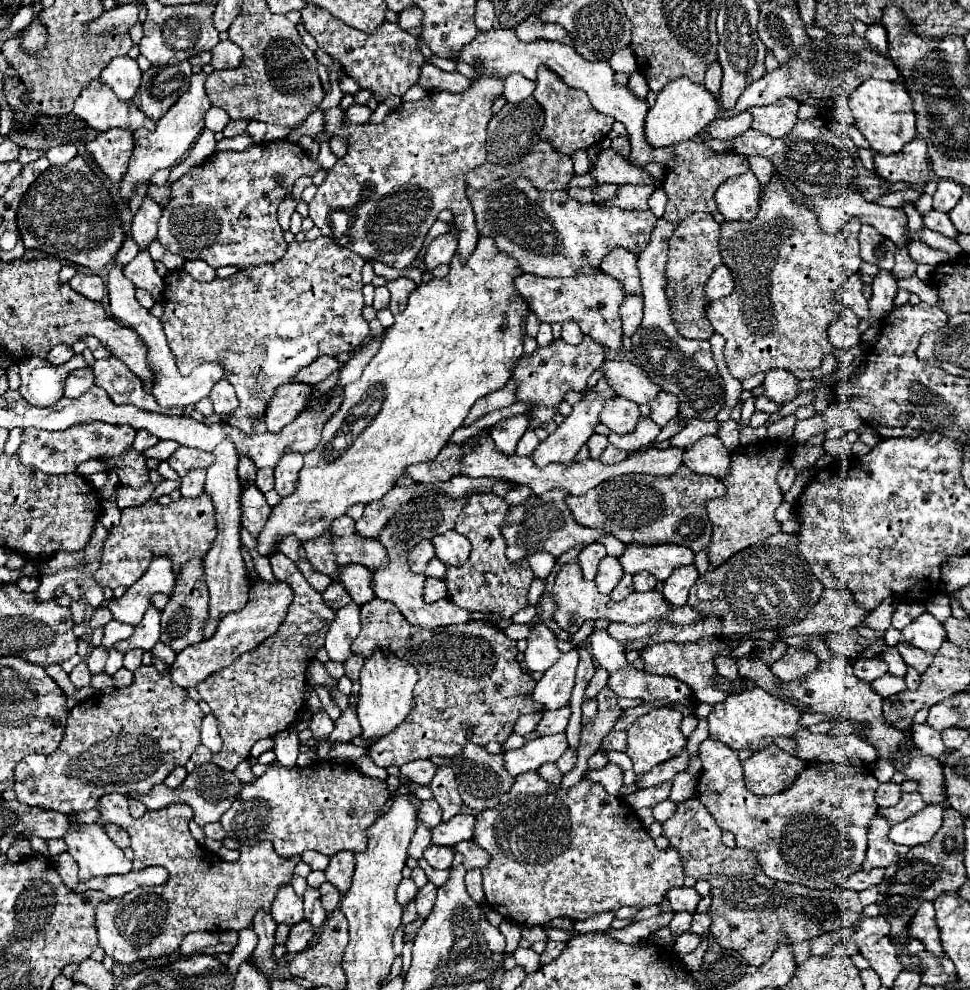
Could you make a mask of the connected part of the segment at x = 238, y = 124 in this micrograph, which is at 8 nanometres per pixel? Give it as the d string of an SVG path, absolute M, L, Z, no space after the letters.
M245 119L231 121L231 123L223 129L223 135L225 135L225 137L235 137L235 135L241 135L241 133L245 133L245 131L247 131L247 125L249 125L249 121L245 121Z

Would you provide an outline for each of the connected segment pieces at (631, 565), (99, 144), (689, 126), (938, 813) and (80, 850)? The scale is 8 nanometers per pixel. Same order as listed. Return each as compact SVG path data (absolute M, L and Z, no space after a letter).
M625 545L619 557L625 573L649 571L659 581L665 581L677 567L695 563L695 553L679 545Z
M125 129L103 131L95 141L87 143L87 153L93 155L111 181L121 181L133 153L133 133Z
M687 77L673 79L667 83L667 87L663 87L661 93L657 93L657 101L647 113L645 123L647 141L653 147L667 147L677 145L681 141L689 141L695 135L699 135L711 121L715 121L717 113L719 113L719 101L705 85L697 85Z
M945 803L928 805L923 811L909 817L907 821L893 825L889 839L897 845L907 845L907 847L915 847L915 845L931 841L935 831L941 827L945 807L947 807Z
M71 819L71 833L65 835L65 843L69 845L69 855L77 861L79 865L79 881L89 881L97 875L107 877L107 875L121 875L129 873L133 863L123 855L123 851L117 845L111 845L111 839L103 831L101 825L83 825Z

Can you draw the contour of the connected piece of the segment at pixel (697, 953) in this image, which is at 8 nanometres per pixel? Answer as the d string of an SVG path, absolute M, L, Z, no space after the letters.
M703 937L701 939L701 945L693 951L693 953L689 953L689 955L685 955L681 961L683 961L683 965L689 969L689 971L697 971L699 967L701 967L701 959L703 959L703 953L707 951L707 937Z

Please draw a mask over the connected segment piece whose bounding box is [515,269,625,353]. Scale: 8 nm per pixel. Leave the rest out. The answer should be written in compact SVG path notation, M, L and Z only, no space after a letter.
M583 269L581 277L557 279L557 277L535 277L535 275L519 275L515 279L515 289L527 301L531 313L539 319L539 323L565 323L575 321L583 335L591 337L603 347L609 347L617 353L625 351L623 333L621 333L621 315L619 307L623 303L623 287L603 271Z

